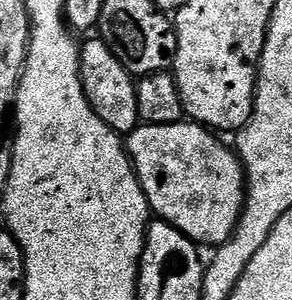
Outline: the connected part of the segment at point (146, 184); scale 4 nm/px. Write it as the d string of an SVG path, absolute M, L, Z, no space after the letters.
M184 119L174 125L140 124L125 138L149 210L205 248L227 244L244 208L244 164L220 139L209 128Z

